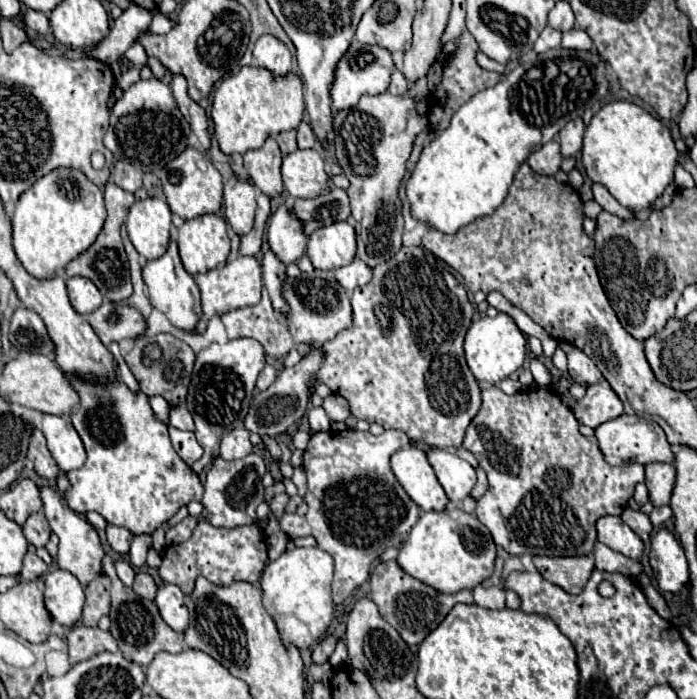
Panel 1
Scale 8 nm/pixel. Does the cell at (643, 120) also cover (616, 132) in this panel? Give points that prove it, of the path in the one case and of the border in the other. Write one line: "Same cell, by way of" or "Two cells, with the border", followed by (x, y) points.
Same cell, by way of (631, 130)

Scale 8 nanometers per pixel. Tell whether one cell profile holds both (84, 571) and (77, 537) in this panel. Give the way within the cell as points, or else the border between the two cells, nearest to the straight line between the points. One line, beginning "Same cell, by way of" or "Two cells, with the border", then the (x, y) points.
Same cell, by way of (83, 554)

